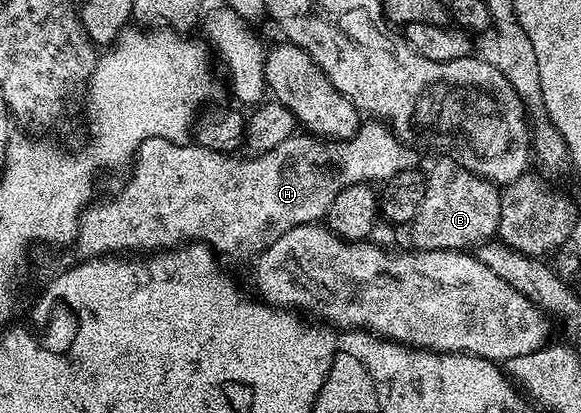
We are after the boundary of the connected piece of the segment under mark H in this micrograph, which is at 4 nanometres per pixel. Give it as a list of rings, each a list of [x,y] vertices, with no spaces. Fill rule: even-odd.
[[[384,121],[361,122],[359,129],[343,141],[319,141],[311,134],[295,133],[287,137],[286,141],[282,141],[273,151],[255,157],[245,157],[246,159],[236,159],[240,157],[232,153],[211,151],[199,145],[184,146],[188,145],[185,145],[183,142],[172,143],[170,140],[162,137],[150,137],[146,141],[142,141],[142,145],[136,150],[136,158],[130,164],[132,176],[121,185],[120,192],[117,195],[110,196],[109,199],[102,200],[101,203],[99,201],[93,202],[81,215],[80,232],[76,235],[74,244],[74,251],[77,251],[80,257],[116,257],[121,253],[155,253],[165,249],[175,249],[183,244],[195,241],[207,243],[213,251],[221,256],[233,255],[236,259],[249,258],[248,260],[251,260],[259,255],[261,251],[265,251],[274,241],[278,241],[278,237],[282,237],[290,229],[306,225],[307,223],[320,223],[334,205],[334,197],[338,197],[338,193],[342,193],[342,189],[346,189],[350,184],[369,183],[377,185],[376,183],[380,182],[380,184],[383,184],[385,181],[392,180],[403,171],[409,171],[417,166],[416,155],[411,151],[413,148],[409,144],[403,143],[399,135]]]

